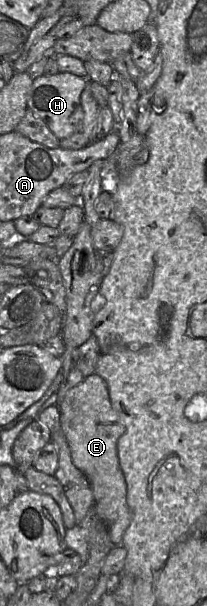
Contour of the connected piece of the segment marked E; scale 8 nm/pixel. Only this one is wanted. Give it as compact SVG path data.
M92 374L69 389L58 404L60 430L63 432L74 466L89 481L97 516L106 525L113 545L120 545L122 536L131 521L126 502L126 483L119 466L117 441L124 426L110 403L106 382Z

